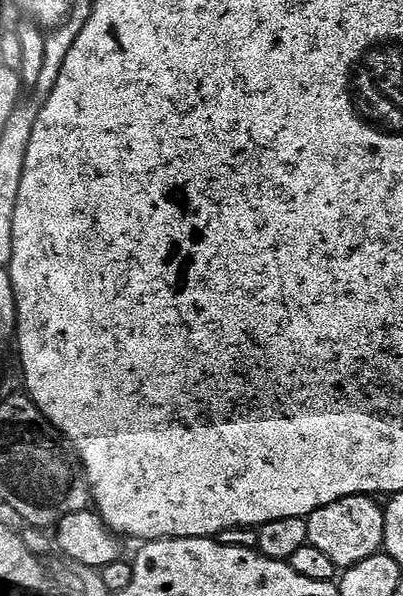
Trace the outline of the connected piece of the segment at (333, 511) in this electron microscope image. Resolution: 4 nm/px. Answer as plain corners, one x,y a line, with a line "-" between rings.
354,494
348,498
337,500
333,504
325,504
317,508
307,517
307,541
317,552
325,552
329,560
333,560
336,568
356,566
361,560
380,553
383,550
383,511
382,505
378,506
374,497
365,494

